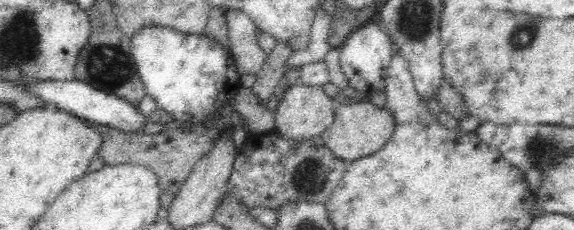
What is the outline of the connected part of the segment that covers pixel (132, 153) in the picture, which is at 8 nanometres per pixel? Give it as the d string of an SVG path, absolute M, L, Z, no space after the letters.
M89 122L89 126L95 128L103 138L101 147L95 151L103 165L139 164L149 168L157 176L159 205L164 209L168 209L181 189L182 183L188 179L197 162L210 152L214 144L211 134L183 132L183 129L167 129L157 134L148 135L142 131L121 131L95 122Z

